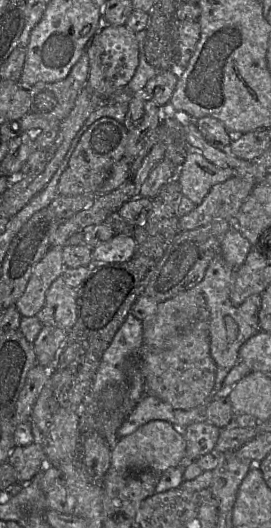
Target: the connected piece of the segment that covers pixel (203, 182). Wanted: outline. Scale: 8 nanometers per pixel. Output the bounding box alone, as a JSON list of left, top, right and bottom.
[173,151,233,205]

